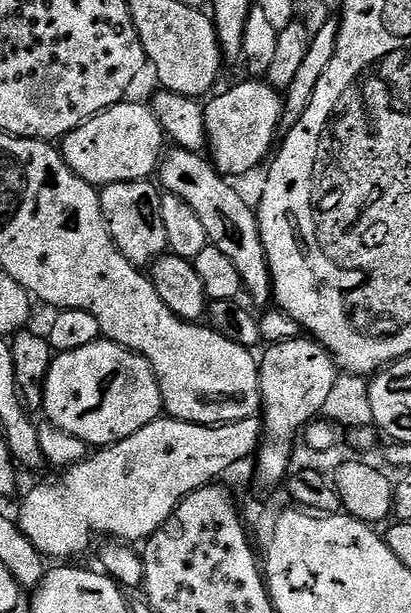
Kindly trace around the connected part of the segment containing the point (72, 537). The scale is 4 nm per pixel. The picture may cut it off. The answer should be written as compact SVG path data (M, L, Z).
M259 415L250 418L242 418L234 424L191 424L185 420L173 420L171 418L161 418L150 422L146 426L142 426L142 430L138 430L138 434L130 434L130 438L126 438L117 444L110 444L101 447L93 454L85 455L83 460L76 461L70 468L63 469L59 473L57 480L48 480L45 484L40 484L37 488L32 488L24 496L24 505L20 508L20 516L18 515L18 523L20 529L26 534L26 538L30 538L30 542L34 542L34 546L41 552L45 558L52 556L80 556L92 544L92 536L104 536L100 538L111 538L121 542L139 542L147 541L148 537L153 536L161 526L170 518L170 514L174 514L174 510L183 502L184 499L194 490L206 487L207 484L219 481L223 472L231 470L235 464L240 464L243 460L251 461L256 453L260 451L260 442L264 439L264 421Z

